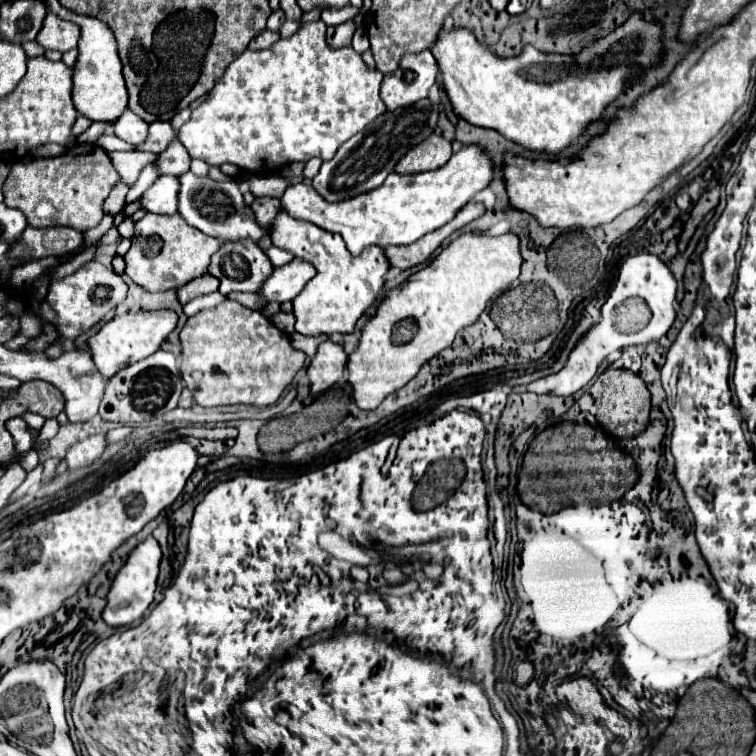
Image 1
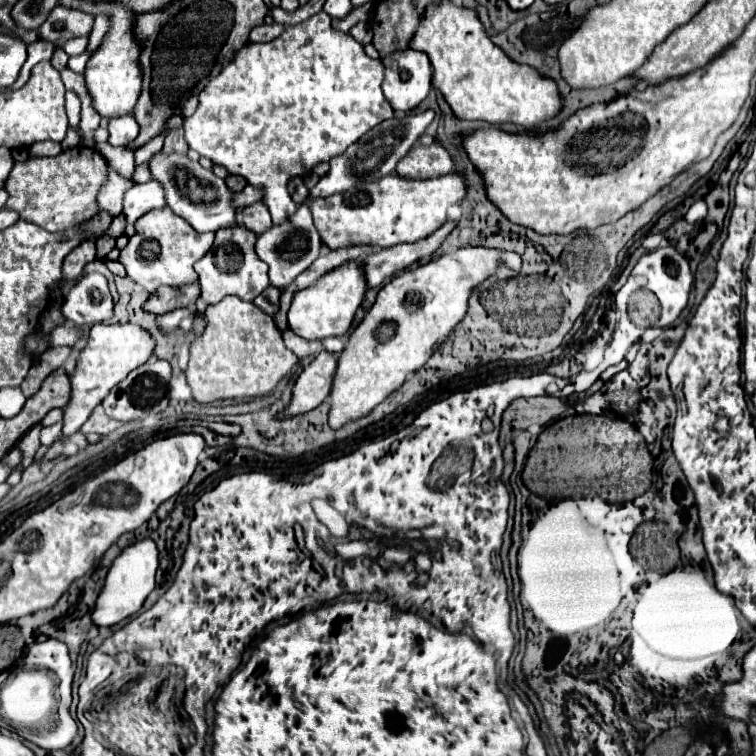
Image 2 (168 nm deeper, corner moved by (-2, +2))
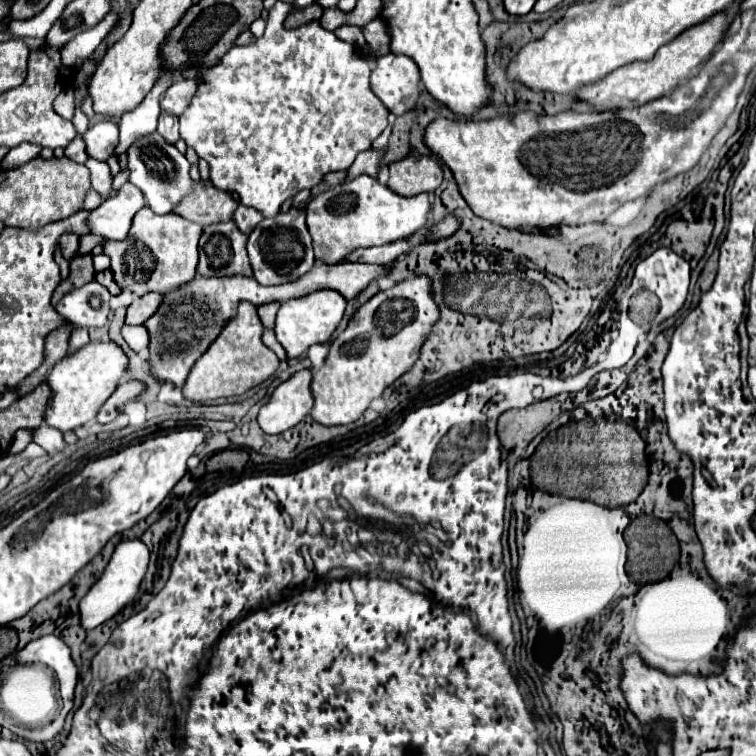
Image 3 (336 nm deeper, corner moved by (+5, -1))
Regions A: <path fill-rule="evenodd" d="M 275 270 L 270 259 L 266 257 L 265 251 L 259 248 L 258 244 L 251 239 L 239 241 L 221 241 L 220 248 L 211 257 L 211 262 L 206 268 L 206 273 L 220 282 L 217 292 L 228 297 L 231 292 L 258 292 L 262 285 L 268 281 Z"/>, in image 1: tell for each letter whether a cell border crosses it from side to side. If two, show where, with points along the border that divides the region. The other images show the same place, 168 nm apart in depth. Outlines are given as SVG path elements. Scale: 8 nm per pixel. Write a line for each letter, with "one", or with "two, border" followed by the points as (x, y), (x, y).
A: one

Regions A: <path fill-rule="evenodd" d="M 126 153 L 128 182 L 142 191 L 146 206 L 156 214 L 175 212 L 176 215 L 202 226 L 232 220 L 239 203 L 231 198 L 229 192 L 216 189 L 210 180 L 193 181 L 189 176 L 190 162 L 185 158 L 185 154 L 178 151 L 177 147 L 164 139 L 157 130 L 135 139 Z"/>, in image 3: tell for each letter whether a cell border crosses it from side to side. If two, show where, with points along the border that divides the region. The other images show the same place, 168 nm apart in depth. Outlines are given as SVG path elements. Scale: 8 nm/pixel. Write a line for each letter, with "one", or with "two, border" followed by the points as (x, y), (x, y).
A: two, border (194, 181), (189, 192), (174, 205), (174, 211)

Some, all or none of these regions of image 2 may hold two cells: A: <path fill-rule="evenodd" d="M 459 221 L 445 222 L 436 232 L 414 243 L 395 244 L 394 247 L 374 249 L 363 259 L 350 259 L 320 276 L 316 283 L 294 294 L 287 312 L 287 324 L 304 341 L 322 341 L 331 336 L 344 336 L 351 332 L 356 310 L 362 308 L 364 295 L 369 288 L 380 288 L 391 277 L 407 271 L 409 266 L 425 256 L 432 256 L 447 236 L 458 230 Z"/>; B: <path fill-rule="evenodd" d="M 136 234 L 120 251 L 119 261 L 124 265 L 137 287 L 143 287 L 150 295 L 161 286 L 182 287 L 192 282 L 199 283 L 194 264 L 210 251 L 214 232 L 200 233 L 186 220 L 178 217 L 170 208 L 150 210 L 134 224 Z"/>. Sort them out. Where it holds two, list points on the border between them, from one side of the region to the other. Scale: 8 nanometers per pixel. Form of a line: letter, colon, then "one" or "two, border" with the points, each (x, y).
A: two, border (363, 259), (362, 270), (369, 287)
B: one

